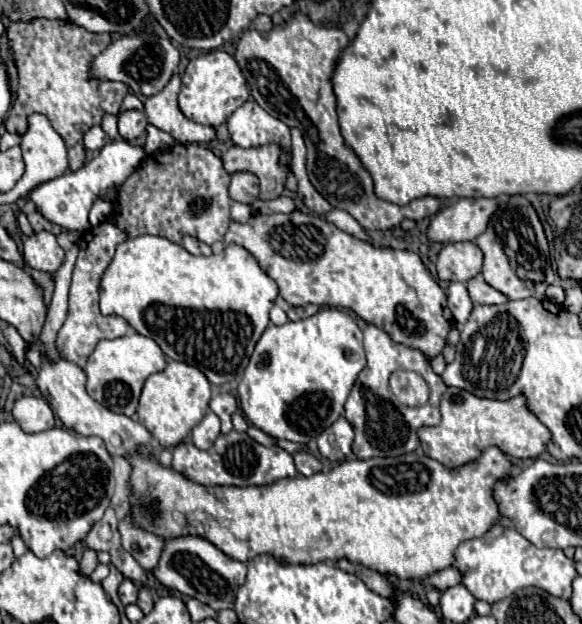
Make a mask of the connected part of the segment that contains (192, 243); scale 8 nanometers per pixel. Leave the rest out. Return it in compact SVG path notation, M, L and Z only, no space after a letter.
M186 236L186 238L182 240L182 246L184 246L190 254L194 254L194 256L210 256L210 254L212 254L212 250L210 250L208 244L204 244L204 242L196 240L196 238L190 238L190 236Z

